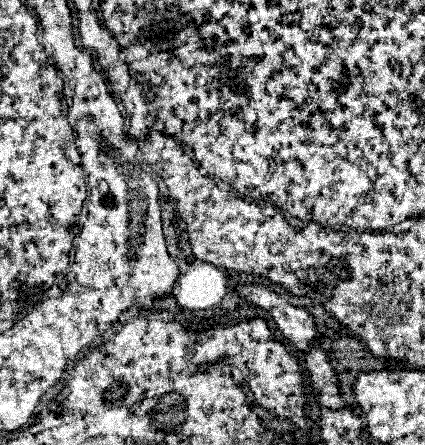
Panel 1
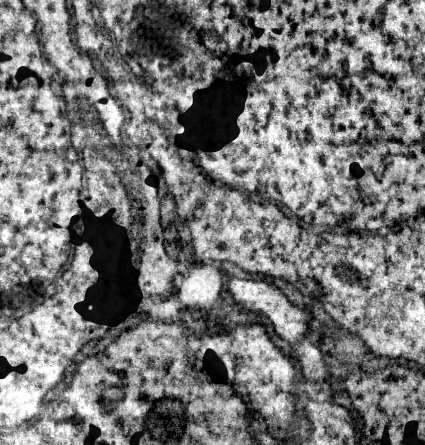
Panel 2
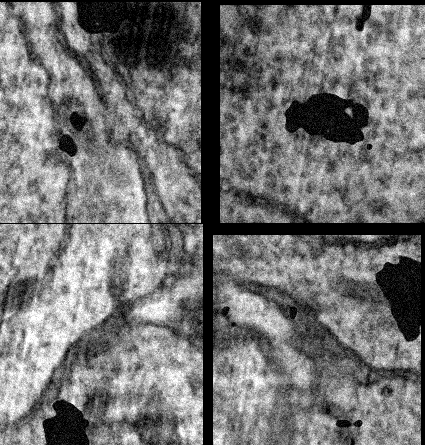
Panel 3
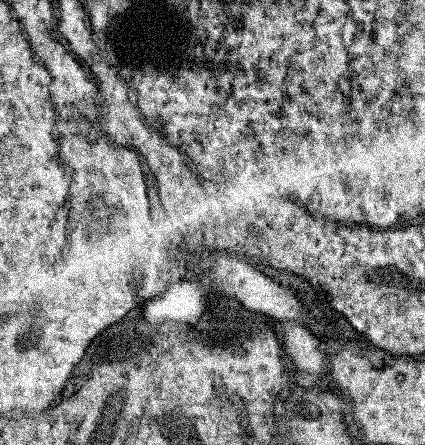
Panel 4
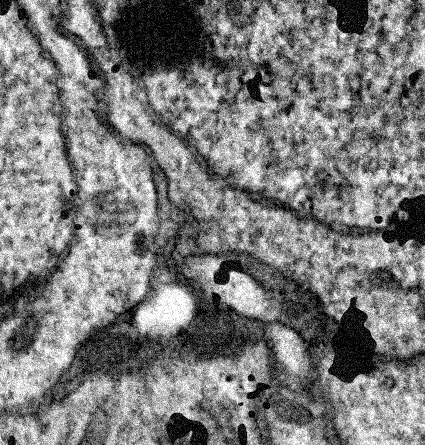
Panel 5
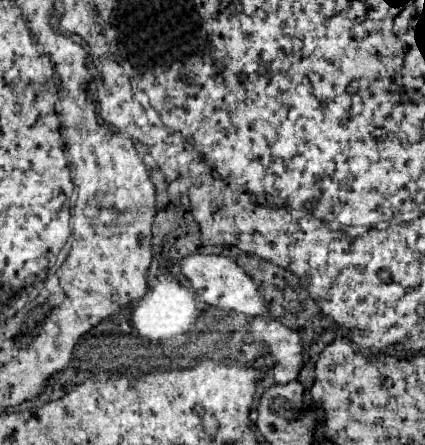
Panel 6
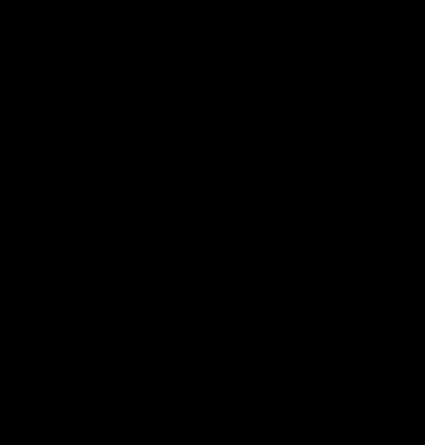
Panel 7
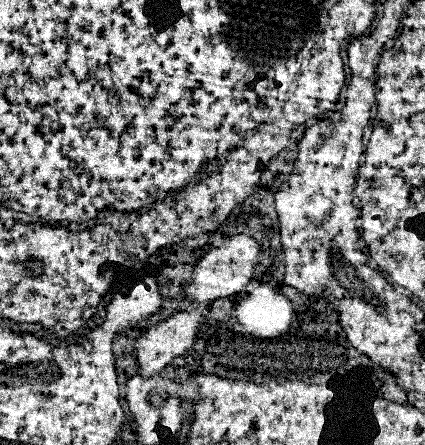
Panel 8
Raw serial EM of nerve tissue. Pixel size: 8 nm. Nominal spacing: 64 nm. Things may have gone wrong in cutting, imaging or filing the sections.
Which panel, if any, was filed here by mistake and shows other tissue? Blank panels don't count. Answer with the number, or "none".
none

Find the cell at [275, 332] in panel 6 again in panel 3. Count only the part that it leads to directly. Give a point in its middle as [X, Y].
[299, 368]

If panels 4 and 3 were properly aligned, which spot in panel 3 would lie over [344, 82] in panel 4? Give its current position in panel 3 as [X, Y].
[360, 83]

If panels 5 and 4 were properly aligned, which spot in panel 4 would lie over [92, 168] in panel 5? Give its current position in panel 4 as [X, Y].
[83, 172]

